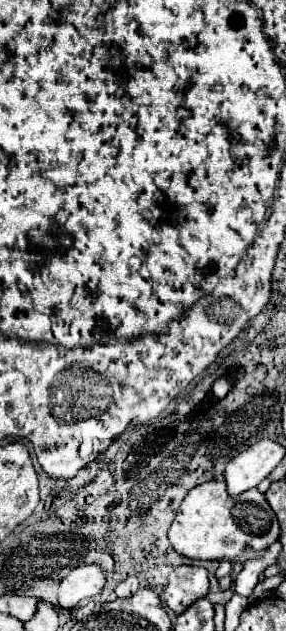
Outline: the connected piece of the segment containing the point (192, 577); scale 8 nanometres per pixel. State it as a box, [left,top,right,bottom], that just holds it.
[163,565,209,615]

